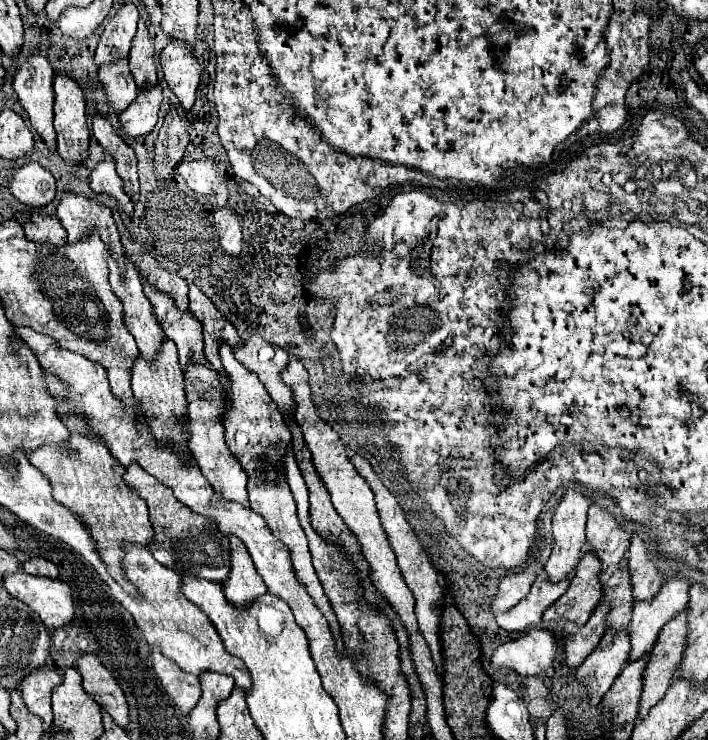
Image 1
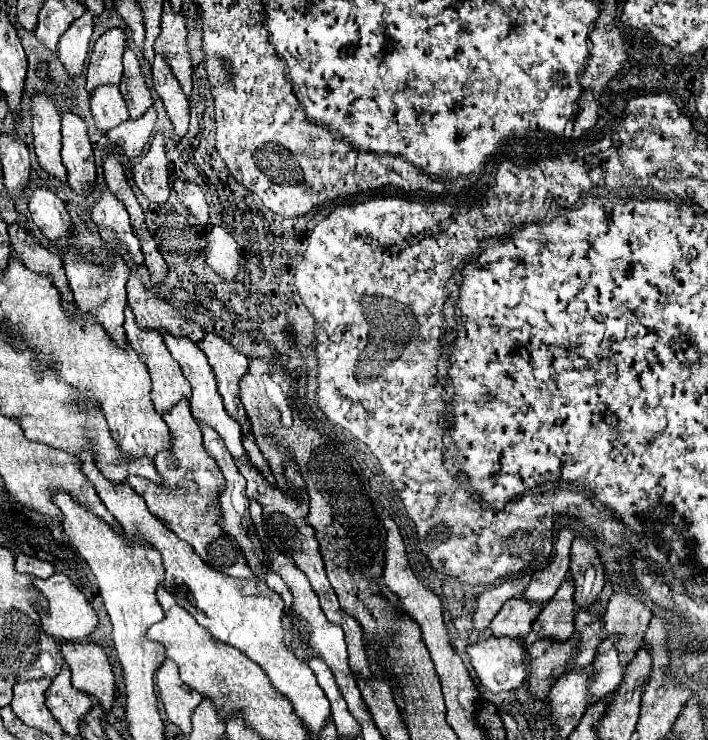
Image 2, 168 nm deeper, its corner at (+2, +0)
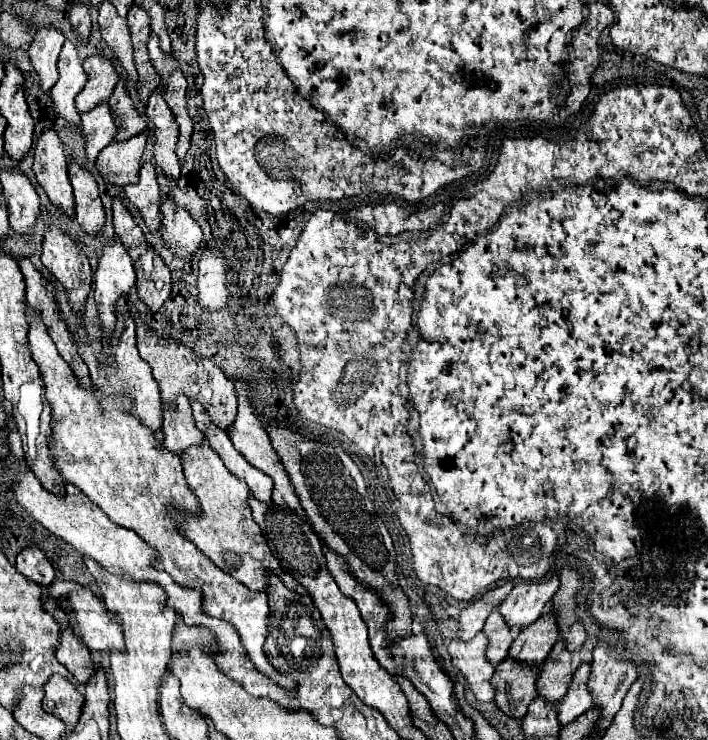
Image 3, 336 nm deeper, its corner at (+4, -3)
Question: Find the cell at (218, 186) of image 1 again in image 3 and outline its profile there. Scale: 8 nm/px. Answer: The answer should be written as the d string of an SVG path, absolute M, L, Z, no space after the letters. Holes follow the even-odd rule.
M164 203L162 209L162 239L166 243L166 247L170 247L172 251L176 251L176 255L182 261L192 259L194 251L202 245L202 229L200 225L190 217L190 213L186 209L178 209L178 207L168 207L168 203Z

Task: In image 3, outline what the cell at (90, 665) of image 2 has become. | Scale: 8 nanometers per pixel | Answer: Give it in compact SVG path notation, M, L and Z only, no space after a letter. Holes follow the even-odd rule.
M62 611L60 615L62 617L58 619L58 623L62 627L62 639L56 649L56 659L74 675L74 679L78 679L84 685L94 673L90 651L88 647L84 647L84 643L80 643L76 633L70 629L70 619L66 617L66 613Z

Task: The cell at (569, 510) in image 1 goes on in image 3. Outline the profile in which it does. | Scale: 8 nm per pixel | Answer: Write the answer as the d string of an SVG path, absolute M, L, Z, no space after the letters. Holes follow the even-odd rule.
M554 575L546 583L518 583L498 605L498 611L508 627L520 629L532 625L538 617L544 615L546 605L550 603L558 585L558 575Z

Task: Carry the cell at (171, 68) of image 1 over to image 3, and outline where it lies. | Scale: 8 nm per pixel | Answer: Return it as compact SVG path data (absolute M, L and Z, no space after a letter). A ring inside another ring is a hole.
M154 91L146 105L146 117L154 123L154 165L168 177L178 179L180 177L180 163L174 153L176 139L178 139L178 127L176 119L170 111L170 107L164 101L164 95L160 91Z

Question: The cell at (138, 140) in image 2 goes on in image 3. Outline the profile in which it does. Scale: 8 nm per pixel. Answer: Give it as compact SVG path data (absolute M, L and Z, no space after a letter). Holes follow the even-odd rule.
M146 131L124 143L110 143L96 159L96 167L104 181L114 187L138 183L138 171L142 163L142 151L146 145Z

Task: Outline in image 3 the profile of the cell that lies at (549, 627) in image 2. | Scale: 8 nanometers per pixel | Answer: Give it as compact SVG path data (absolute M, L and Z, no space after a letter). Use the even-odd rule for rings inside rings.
M548 613L518 633L514 643L510 645L508 657L516 659L518 663L526 663L530 667L534 665L538 667L544 663L556 641L558 641L556 617Z

